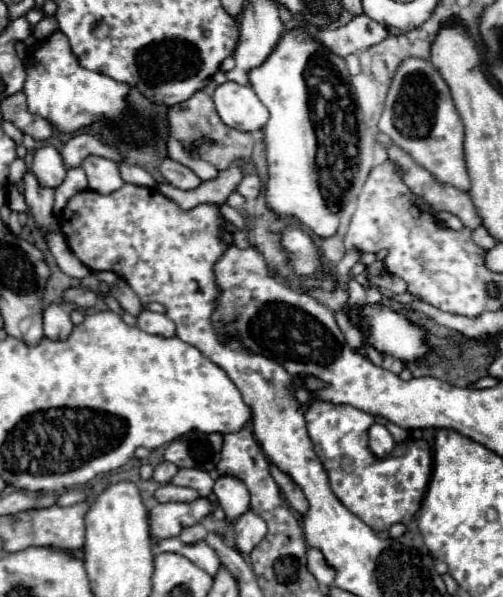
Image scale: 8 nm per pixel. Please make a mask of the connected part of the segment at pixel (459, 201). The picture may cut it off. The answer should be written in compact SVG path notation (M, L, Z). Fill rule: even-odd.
M396 145L388 149L388 159L398 169L402 169L402 181L410 187L410 191L434 211L448 211L456 215L468 229L476 229L480 225L480 217L468 193L462 193L450 185L438 185L438 181L434 181L434 177L430 177L426 169L414 165L414 161L410 161L410 157L406 157L406 153L402 153L402 149L398 149Z

